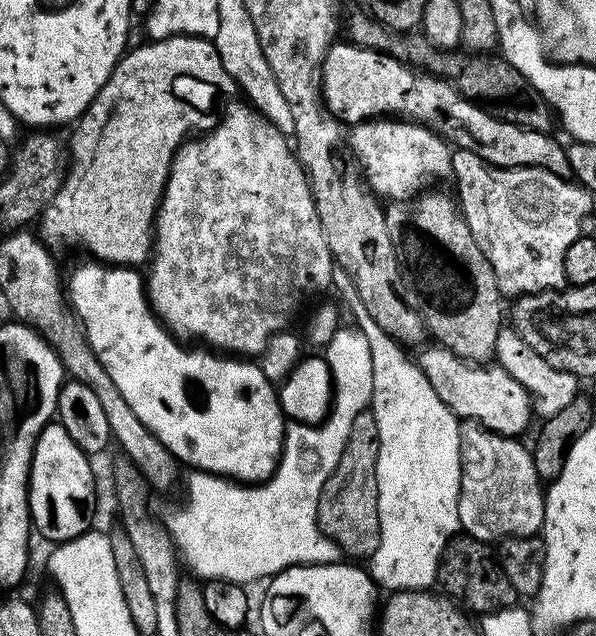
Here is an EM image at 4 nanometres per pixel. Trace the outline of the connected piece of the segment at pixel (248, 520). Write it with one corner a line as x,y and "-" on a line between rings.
356,326
337,328
328,339
322,355
332,375
332,406
328,417
319,424
292,422
285,427
280,460
267,480
237,482
199,470
187,473
188,493
184,496
184,505
166,517
166,529
175,544
179,563
184,568
188,567
193,577
204,582
229,580
248,586
251,580
263,581
296,564
334,564
341,559
340,548
320,529
318,502
330,474
334,474
334,466
338,466
338,458
342,458
342,446
346,446
346,438
350,438
354,418
358,418
358,414
365,412
372,403
374,366
370,362
370,342
366,342
366,334

